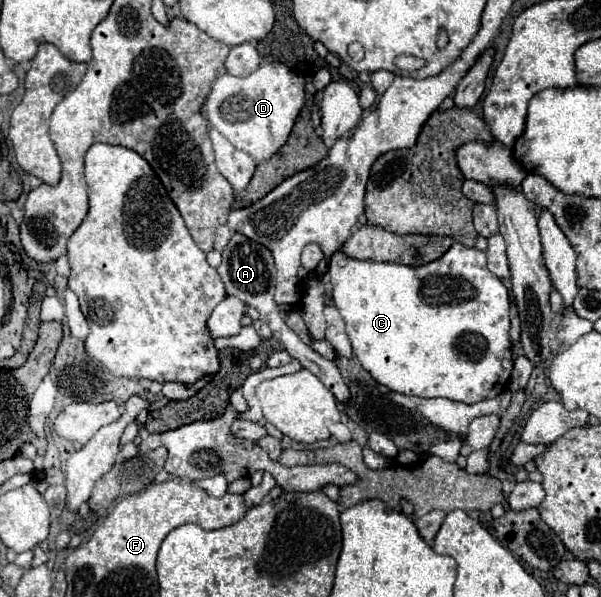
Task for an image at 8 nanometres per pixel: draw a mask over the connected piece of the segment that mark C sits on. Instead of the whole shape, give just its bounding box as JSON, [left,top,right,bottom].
[328,244,512,404]

